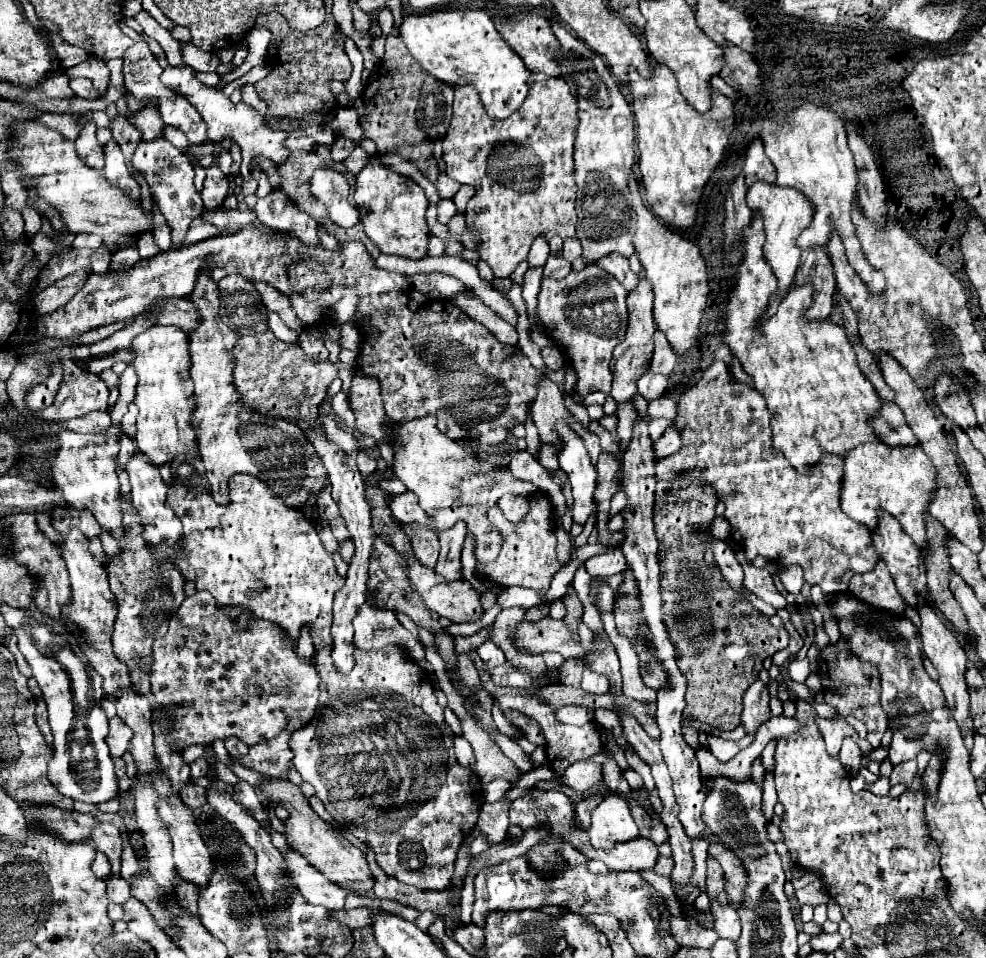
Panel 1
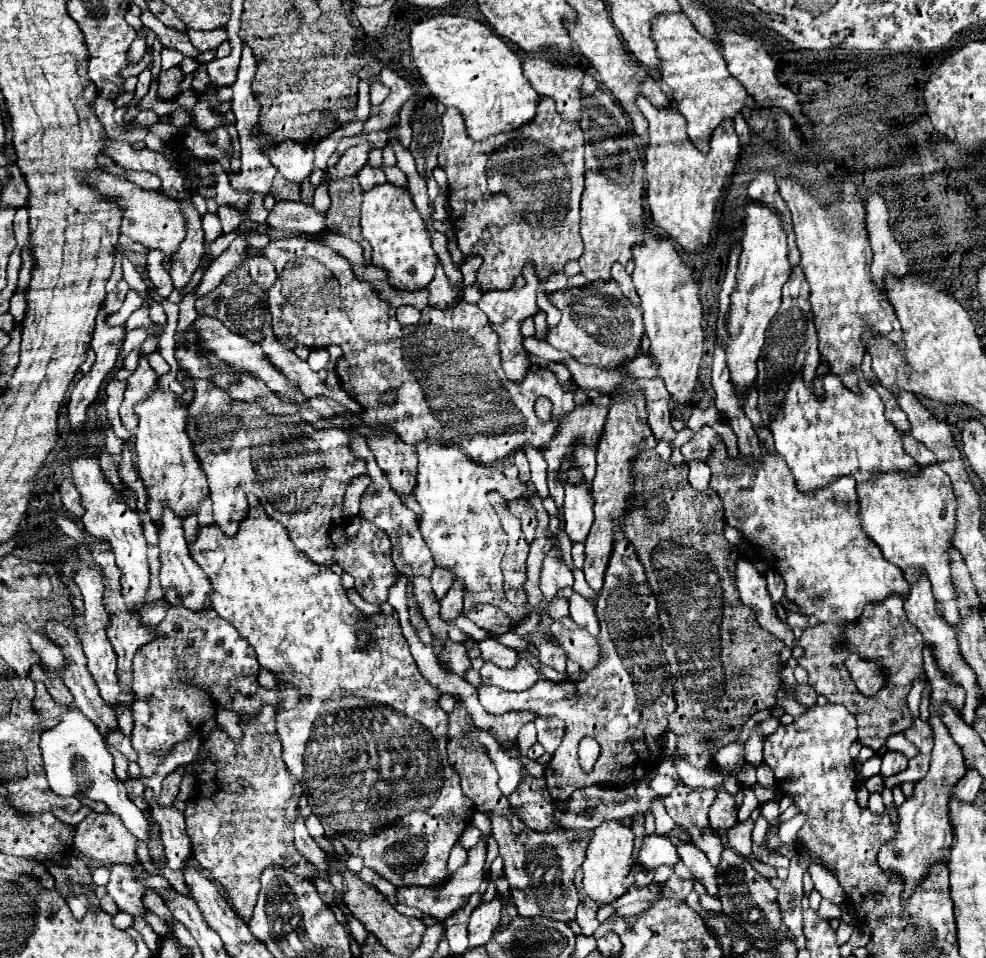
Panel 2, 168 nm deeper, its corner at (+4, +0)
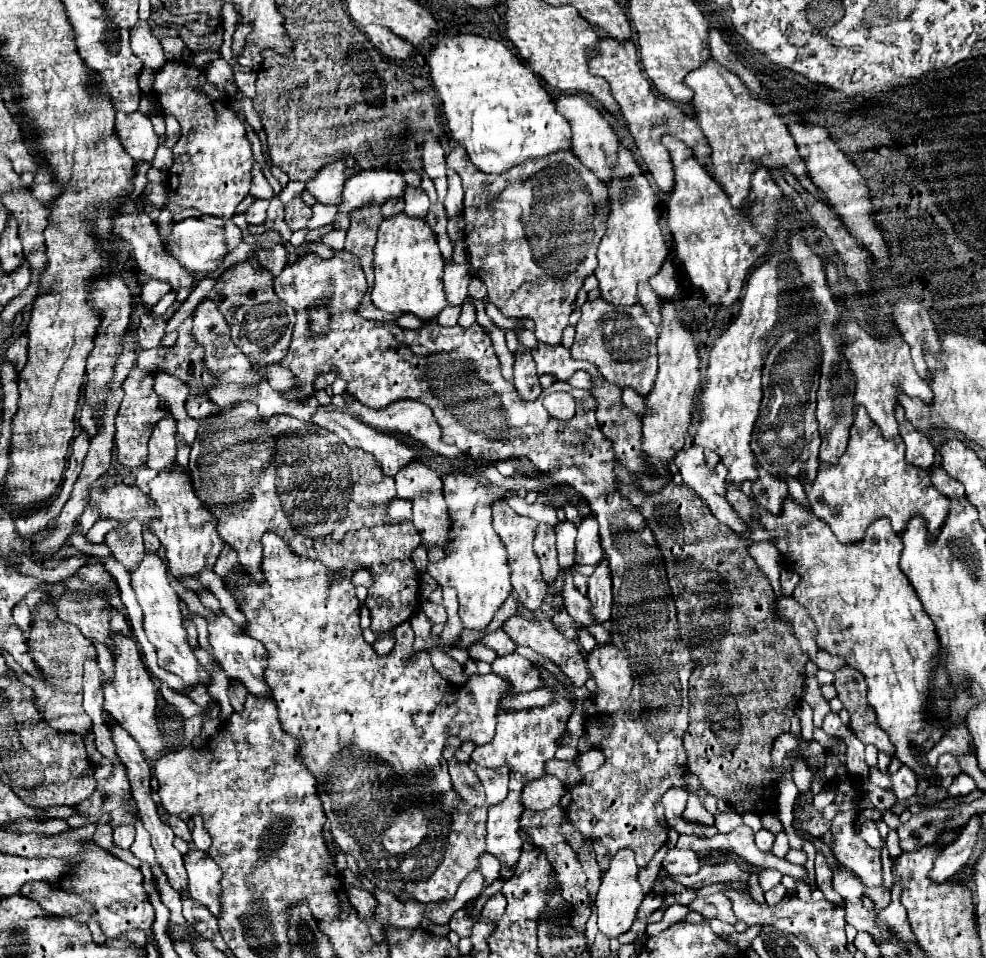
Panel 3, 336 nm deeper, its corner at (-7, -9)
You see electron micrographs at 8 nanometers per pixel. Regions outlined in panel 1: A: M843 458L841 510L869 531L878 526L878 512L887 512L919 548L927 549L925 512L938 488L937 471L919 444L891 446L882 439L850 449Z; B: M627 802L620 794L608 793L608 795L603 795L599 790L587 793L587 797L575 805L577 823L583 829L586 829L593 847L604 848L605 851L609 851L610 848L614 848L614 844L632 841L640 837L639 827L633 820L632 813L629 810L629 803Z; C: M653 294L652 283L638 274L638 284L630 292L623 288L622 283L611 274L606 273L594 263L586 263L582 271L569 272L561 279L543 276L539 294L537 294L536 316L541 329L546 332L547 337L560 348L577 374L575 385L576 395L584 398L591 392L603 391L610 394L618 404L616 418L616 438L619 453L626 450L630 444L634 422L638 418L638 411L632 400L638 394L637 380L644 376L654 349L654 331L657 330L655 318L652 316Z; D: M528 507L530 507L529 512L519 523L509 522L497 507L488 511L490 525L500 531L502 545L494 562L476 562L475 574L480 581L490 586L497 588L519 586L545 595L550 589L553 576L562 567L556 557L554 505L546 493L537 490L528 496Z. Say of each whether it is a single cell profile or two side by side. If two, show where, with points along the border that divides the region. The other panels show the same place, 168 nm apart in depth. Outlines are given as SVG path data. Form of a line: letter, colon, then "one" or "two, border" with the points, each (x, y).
A: one
B: two, border (604, 795), (591, 812), (586, 830)
C: two, border (628, 292), (625, 297), (625, 334), (613, 348), (609, 361), (612, 375), (610, 393)
D: one

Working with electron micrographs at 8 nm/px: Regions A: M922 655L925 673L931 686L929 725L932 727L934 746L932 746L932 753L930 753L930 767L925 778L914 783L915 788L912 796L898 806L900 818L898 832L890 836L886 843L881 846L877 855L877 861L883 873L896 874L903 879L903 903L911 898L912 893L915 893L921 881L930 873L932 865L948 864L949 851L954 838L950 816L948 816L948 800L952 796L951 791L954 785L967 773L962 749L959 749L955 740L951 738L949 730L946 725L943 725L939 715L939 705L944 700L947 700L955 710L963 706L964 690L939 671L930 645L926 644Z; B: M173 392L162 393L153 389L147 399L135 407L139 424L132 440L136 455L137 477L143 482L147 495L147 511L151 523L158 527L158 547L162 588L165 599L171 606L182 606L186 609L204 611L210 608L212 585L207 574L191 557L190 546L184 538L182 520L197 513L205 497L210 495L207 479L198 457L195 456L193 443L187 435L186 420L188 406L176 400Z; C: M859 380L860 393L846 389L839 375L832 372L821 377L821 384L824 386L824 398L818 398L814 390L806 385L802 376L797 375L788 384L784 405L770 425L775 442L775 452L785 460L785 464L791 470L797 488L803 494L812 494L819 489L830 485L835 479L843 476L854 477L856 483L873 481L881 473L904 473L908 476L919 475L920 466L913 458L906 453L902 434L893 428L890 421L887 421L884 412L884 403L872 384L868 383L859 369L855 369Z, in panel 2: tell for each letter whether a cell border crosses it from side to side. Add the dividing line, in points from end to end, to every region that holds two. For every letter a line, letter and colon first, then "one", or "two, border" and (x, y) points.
A: one
B: two, border (181, 520), (169, 508), (165, 507), (161, 511), (159, 527)
C: one

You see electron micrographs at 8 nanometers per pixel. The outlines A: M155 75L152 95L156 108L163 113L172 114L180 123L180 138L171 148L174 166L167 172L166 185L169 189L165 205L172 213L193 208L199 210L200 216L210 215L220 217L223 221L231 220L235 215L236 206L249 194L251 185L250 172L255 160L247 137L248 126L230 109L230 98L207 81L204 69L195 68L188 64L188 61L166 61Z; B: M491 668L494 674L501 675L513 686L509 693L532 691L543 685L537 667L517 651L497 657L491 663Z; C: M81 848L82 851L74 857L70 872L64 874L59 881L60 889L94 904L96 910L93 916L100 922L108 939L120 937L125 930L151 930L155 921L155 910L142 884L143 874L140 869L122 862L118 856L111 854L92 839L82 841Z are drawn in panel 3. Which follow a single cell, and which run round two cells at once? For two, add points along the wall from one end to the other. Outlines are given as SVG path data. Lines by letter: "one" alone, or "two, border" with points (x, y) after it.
A: one
B: one
C: one

